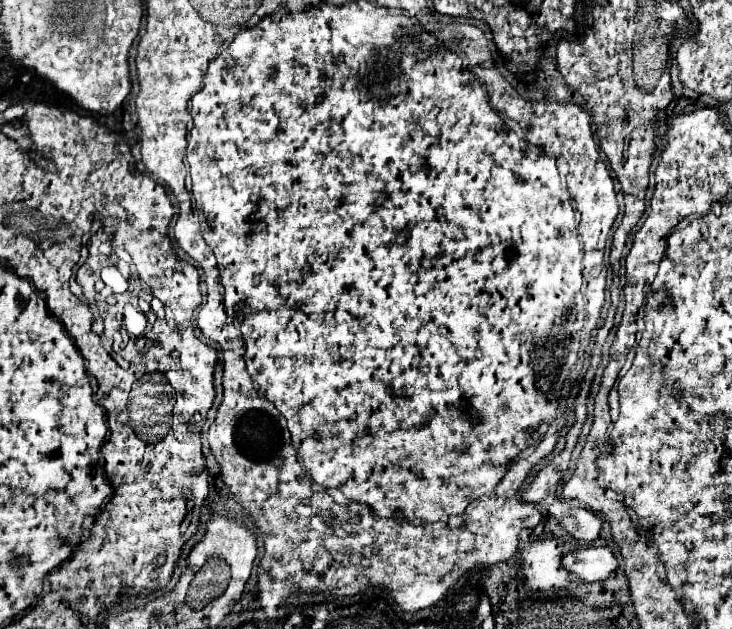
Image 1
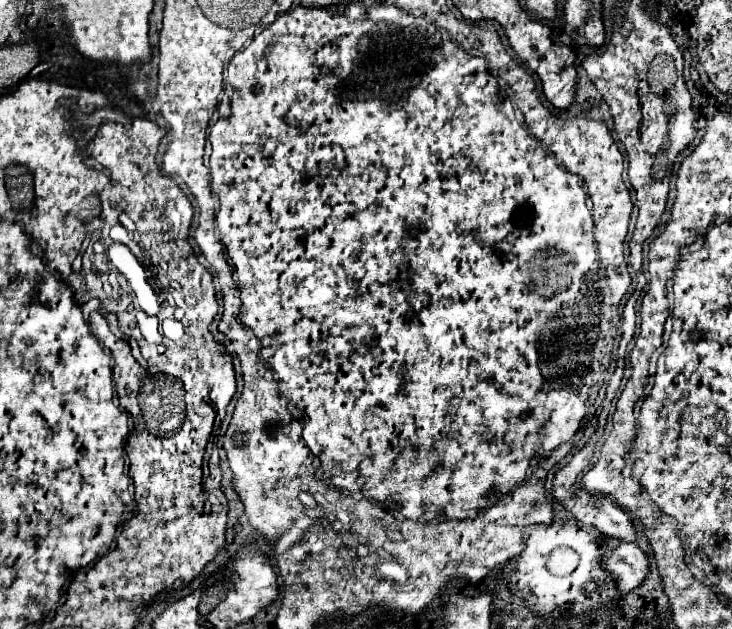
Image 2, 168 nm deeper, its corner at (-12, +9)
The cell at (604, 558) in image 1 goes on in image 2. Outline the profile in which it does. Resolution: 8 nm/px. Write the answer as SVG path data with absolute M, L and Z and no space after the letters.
M621 542L611 556L603 558L603 568L617 574L619 592L629 594L639 588L649 576L649 558L647 554L633 542Z

